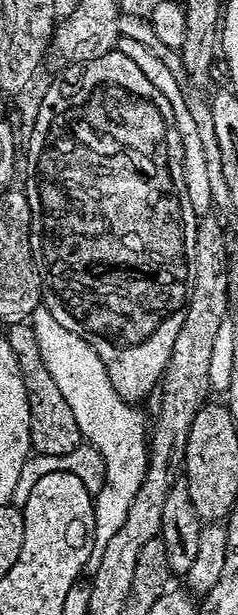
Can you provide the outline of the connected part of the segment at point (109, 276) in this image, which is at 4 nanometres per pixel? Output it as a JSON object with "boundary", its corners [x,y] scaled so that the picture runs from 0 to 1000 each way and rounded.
{"boundary":[[[487,83],[361,98],[353,106],[357,112],[273,109],[273,114],[193,141],[189,153],[172,158],[172,172],[155,177],[155,192],[130,197],[122,234],[97,249],[97,275],[105,268],[97,309],[130,337],[130,408],[143,428],[172,442],[181,493],[206,501],[214,512],[231,512],[235,522],[265,525],[282,538],[315,538],[315,545],[366,551],[366,558],[399,564],[399,577],[416,577],[416,584],[433,584],[433,597],[450,597],[466,629],[500,636],[521,652],[592,655],[576,652],[601,650],[639,633],[647,637],[664,631],[676,615],[693,610],[702,590],[718,584],[718,571],[735,564],[752,532],[769,532],[773,507],[794,488],[803,426],[819,415],[836,348],[803,337],[803,324],[786,324],[761,263],[769,239],[752,226],[735,187],[718,182],[718,167],[702,167],[685,148],[668,148],[651,135],[630,135],[618,122],[601,122],[601,115],[546,109],[534,89]]]}

